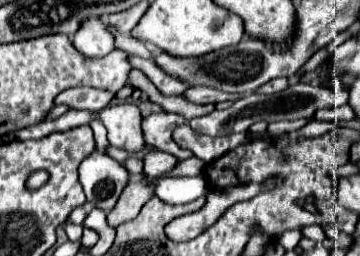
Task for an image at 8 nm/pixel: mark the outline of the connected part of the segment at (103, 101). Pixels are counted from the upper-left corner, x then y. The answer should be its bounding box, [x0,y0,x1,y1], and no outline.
[54,87,114,109]

